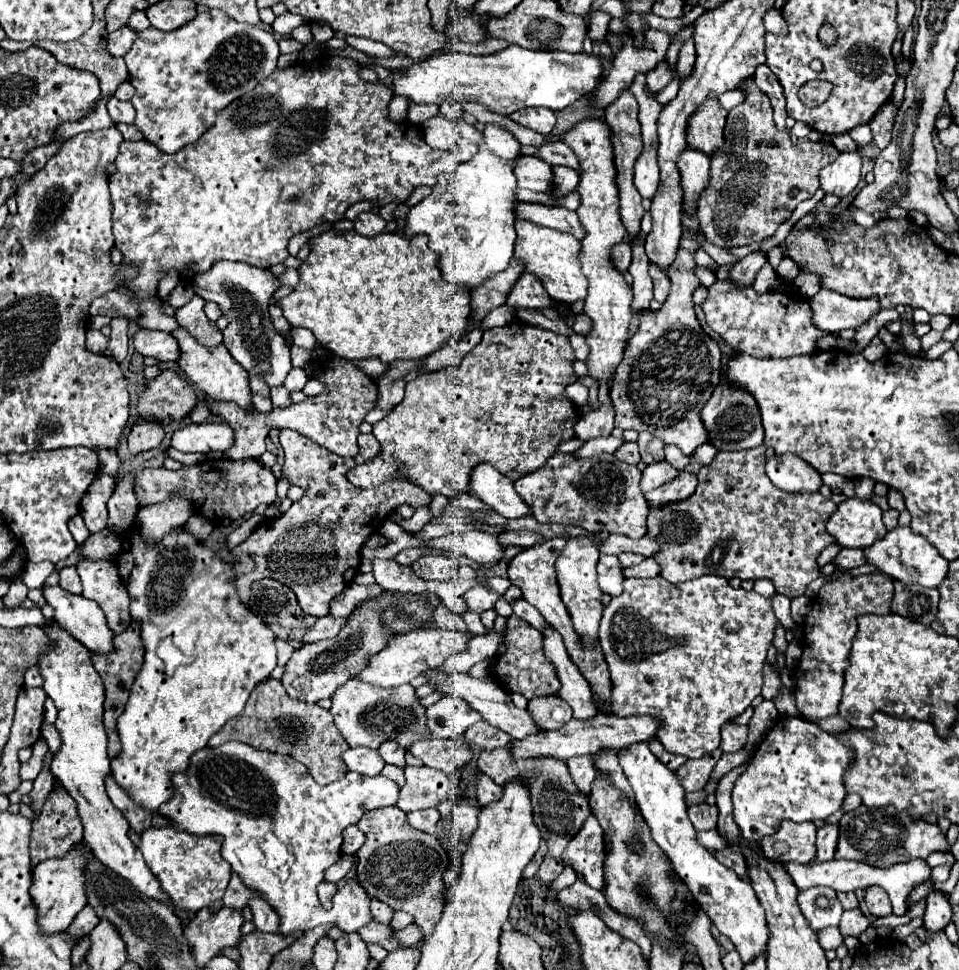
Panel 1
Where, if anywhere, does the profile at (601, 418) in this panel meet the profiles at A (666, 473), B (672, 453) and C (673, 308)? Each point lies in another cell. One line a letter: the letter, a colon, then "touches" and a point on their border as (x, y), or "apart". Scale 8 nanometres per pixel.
A: apart
B: apart
C: touches (613, 406)

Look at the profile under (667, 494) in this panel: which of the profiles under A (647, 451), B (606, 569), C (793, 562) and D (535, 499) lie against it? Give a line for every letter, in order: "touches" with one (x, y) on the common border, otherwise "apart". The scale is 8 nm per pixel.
A: apart
B: apart
C: touches (682, 498)
D: touches (646, 501)

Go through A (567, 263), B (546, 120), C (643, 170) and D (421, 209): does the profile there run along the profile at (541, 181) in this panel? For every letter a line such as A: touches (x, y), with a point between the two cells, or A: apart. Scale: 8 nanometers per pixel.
A: apart
B: apart
C: apart
D: touches (514, 172)

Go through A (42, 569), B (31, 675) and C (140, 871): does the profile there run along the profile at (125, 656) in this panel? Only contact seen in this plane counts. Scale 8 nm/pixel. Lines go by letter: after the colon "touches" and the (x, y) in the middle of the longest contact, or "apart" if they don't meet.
A: apart
B: apart
C: touches (103, 704)

